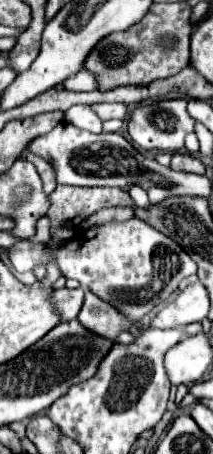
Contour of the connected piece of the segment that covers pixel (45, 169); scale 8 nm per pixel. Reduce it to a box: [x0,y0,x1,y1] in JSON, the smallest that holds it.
[26,153,56,195]

